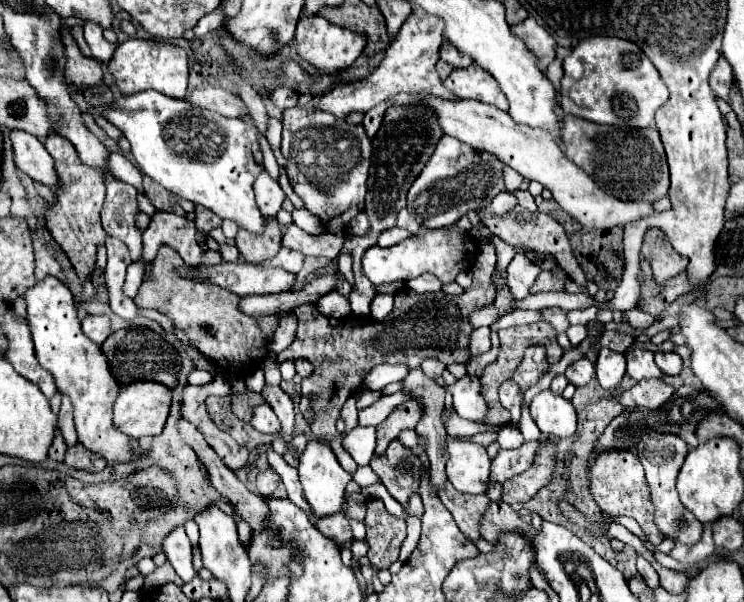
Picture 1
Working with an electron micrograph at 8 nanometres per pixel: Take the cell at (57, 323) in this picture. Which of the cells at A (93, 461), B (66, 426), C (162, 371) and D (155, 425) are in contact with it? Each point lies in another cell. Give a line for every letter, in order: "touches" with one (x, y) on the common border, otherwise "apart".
A: touches (94, 451)
B: touches (72, 414)
C: touches (109, 367)
D: touches (112, 420)

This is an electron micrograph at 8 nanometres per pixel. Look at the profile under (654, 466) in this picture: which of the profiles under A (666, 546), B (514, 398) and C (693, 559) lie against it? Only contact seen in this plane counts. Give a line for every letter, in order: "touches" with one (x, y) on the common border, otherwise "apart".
A: touches (671, 539)
B: apart
C: touches (693, 543)

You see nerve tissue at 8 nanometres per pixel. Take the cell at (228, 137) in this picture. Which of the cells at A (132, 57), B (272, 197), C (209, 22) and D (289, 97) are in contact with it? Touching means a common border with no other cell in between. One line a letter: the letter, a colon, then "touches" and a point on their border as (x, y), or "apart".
A: touches (156, 91)
B: touches (254, 195)
C: apart
D: apart

